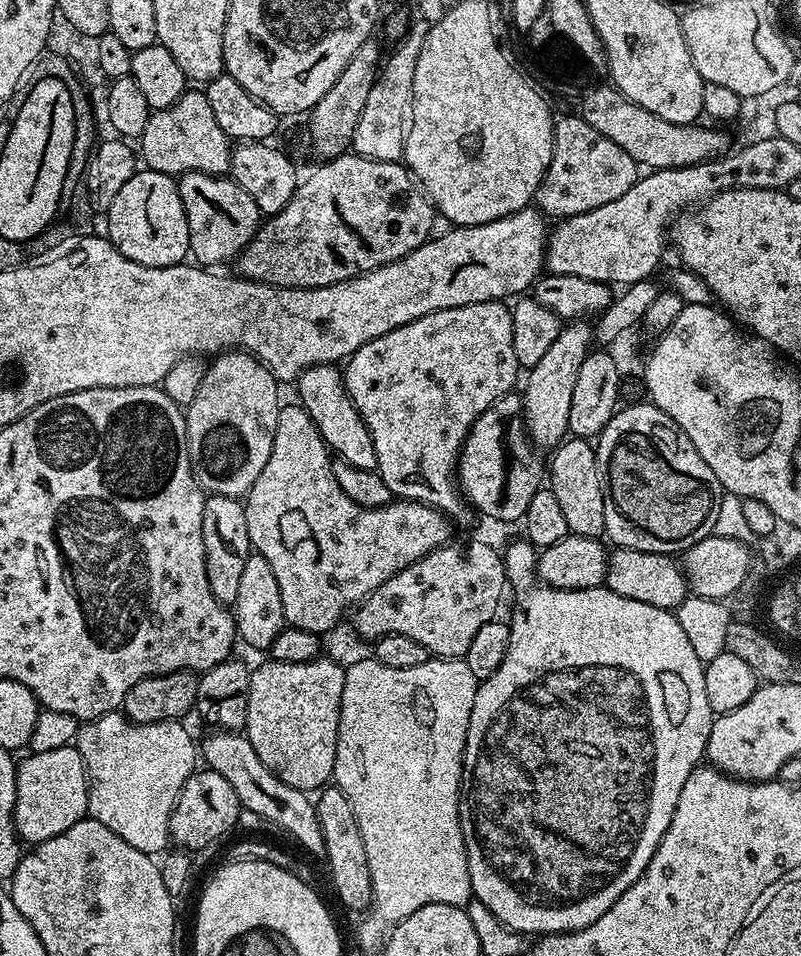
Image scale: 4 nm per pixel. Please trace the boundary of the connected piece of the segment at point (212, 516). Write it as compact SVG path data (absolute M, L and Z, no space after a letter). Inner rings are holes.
M209 495L202 514L202 542L206 558L206 582L210 582L210 594L226 606L238 598L238 581L253 551L250 534L246 534L246 514L243 503L230 496Z

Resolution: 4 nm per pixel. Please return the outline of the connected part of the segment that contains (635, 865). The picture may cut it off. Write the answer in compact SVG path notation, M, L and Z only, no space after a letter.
M519 539L514 541L508 549L503 549L502 552L507 583L511 587L512 584L516 587L516 613L513 614L512 620L510 619L510 646L506 646L506 658L502 658L502 666L498 666L498 670L494 674L490 674L490 678L479 681L474 694L474 710L470 710L470 726L466 730L466 746L464 747L464 769L460 779L460 825L466 846L470 886L475 900L482 902L482 905L486 906L486 909L490 910L495 918L498 918L498 922L504 924L510 931L523 934L525 937L539 938L566 932L577 932L594 922L598 922L598 918L602 918L602 914L606 914L606 910L610 910L610 906L614 906L614 902L618 902L620 895L626 890L630 890L630 886L634 886L634 882L638 882L638 878L646 870L650 858L654 858L654 850L658 850L660 839L664 837L674 818L674 810L678 806L678 794L682 794L682 786L686 786L686 778L690 778L693 770L705 759L714 714L710 710L710 702L706 702L705 661L700 660L698 654L694 654L686 634L682 631L682 626L678 626L675 615L669 609L650 606L646 602L634 602L634 598L622 598L609 590L607 586L583 588L573 592L567 592L561 588L549 588L547 584L537 582L534 579L537 553L527 539Z

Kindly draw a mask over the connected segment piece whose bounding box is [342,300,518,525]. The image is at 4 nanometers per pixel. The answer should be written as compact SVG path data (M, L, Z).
M491 300L481 304L458 306L450 310L438 310L434 314L426 314L406 326L398 326L394 330L390 330L390 334L382 334L378 338L363 344L355 354L348 357L342 371L348 397L351 398L352 404L358 410L358 414L362 414L366 426L370 430L370 438L374 442L375 471L380 473L382 482L386 482L386 486L392 491L393 497L428 504L431 508L437 508L438 511L445 512L457 525L466 523L471 516L474 516L474 512L466 503L454 475L456 462L460 458L460 448L463 446L465 438L468 437L468 430L475 420L490 405L498 402L498 398L502 398L507 392L511 392L517 387L516 372L518 373L518 365L514 358L514 330L512 329L512 314L509 305L499 300Z

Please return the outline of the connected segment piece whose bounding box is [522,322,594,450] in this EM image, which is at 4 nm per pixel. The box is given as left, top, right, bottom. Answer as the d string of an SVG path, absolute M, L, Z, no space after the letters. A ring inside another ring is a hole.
M568 322L563 325L554 338L554 346L542 354L542 359L535 364L527 373L528 385L522 388L522 399L524 402L523 418L525 429L535 447L540 450L555 449L557 444L564 443L569 435L568 423L570 422L570 401L574 395L574 385L578 379L578 370L582 367L582 362L586 362L588 353L593 351L593 325L588 322Z

